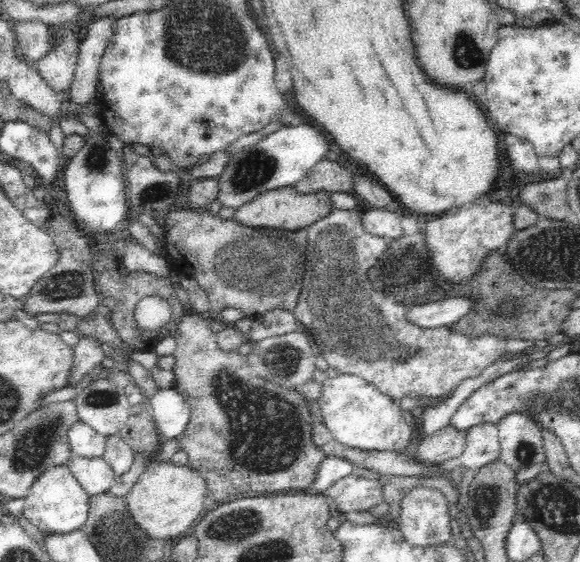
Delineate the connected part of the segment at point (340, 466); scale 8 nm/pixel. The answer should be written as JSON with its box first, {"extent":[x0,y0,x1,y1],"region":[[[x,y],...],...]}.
{"extent":[303,457,353,495],"region":[[[324,457],[313,474],[311,484],[307,484],[303,492],[312,495],[325,494],[326,490],[339,478],[352,474],[352,472],[353,465],[349,461],[337,457]]]}

